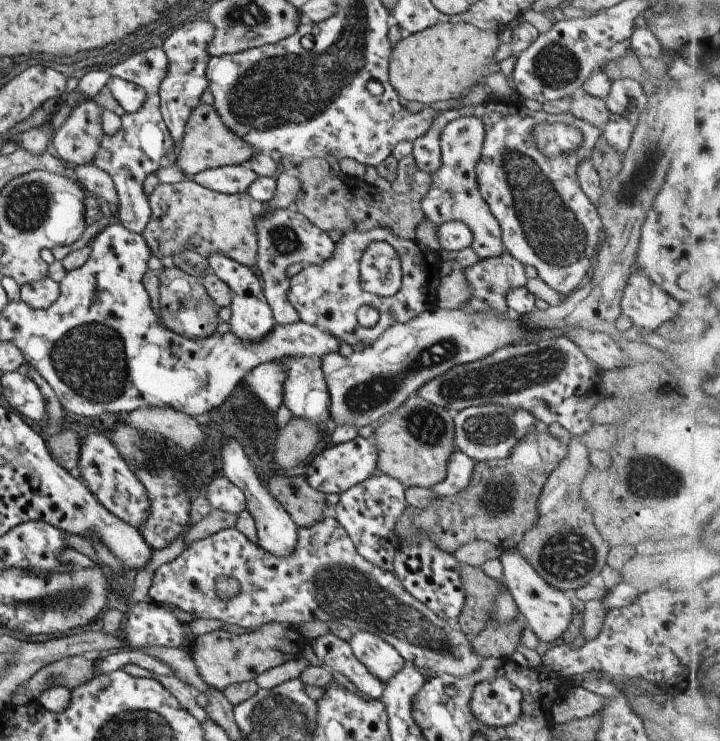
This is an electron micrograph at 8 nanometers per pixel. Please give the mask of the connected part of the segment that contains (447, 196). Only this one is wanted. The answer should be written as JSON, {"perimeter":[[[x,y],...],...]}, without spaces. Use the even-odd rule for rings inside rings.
{"perimeter":[[[460,117],[444,127],[440,135],[441,165],[431,175],[433,184],[426,197],[422,198],[421,207],[425,218],[438,226],[450,221],[463,222],[473,234],[470,247],[481,259],[489,259],[507,250],[500,223],[494,218],[477,185],[475,168],[481,157],[484,139],[483,122],[478,117]]]}

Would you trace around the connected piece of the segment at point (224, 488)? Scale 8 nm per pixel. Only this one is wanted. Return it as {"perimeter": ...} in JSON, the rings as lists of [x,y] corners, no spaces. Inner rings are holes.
{"perimeter":[[[228,477],[214,478],[207,484],[203,493],[208,497],[212,509],[237,515],[247,508],[247,500],[243,490],[228,480]]]}

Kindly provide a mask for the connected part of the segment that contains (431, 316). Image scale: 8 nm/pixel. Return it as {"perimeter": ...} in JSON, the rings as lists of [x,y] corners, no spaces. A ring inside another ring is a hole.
{"perimeter":[[[432,308],[423,312],[409,323],[394,323],[387,328],[371,345],[363,351],[355,348],[352,356],[345,358],[338,351],[326,353],[321,359],[323,375],[331,398],[330,418],[338,427],[350,425],[358,430],[372,422],[378,422],[384,414],[393,413],[417,388],[431,378],[444,374],[451,368],[465,365],[496,352],[502,347],[524,342],[536,342],[542,339],[558,338],[552,332],[531,331],[523,321],[520,313],[508,310],[506,313],[496,311],[467,311],[466,309]]]}

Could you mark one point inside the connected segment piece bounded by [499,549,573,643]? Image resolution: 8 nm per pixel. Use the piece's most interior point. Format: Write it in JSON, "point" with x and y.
{"point":[547,611]}

